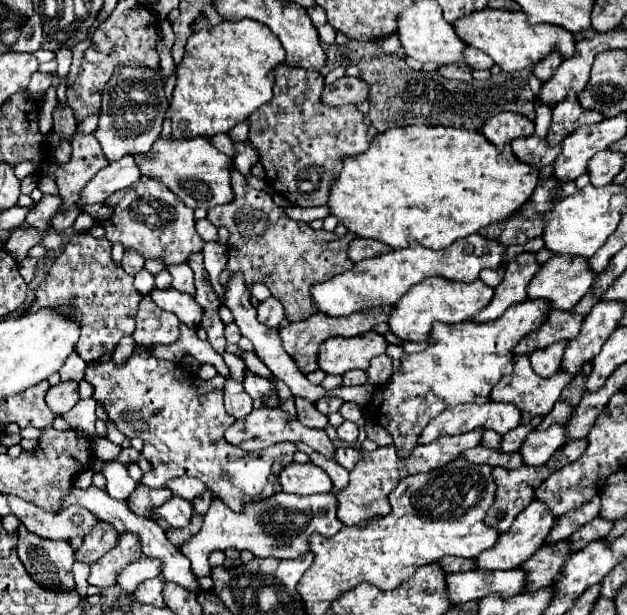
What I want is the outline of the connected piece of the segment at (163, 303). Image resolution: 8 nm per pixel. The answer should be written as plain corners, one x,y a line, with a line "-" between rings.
154,288
150,292
150,296
152,296
152,300
154,300
154,304
158,308
164,308
164,310
176,314
178,320
182,320
190,328
198,328
200,326
202,308
194,302
194,298
190,294
184,294
184,292
174,290
174,288
166,288
166,290

